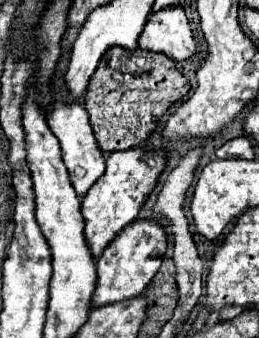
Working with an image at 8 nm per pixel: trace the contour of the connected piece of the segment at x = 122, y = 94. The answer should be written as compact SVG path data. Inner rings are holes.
M120 47L106 51L84 95L84 107L90 115L100 151L110 155L142 145L156 129L162 115L188 93L188 85L176 63L164 55L142 49L126 51Z

